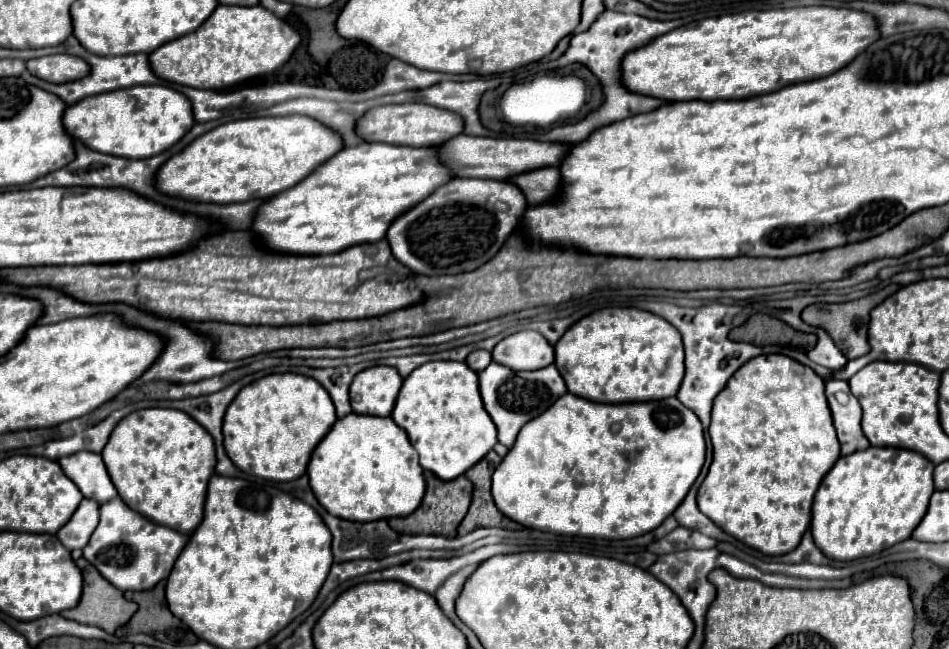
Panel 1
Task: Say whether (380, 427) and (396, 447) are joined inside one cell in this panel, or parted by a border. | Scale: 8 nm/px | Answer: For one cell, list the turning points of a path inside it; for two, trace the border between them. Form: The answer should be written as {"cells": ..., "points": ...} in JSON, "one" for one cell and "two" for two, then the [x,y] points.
{"cells":"one","points":[[388,449]]}

